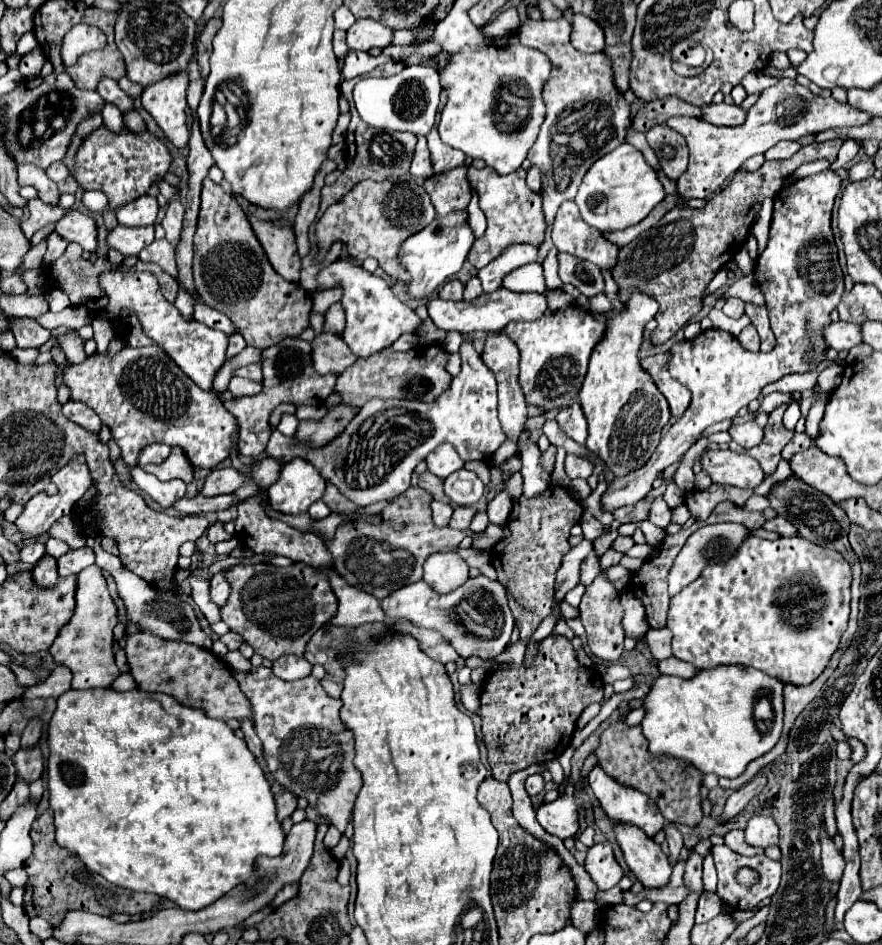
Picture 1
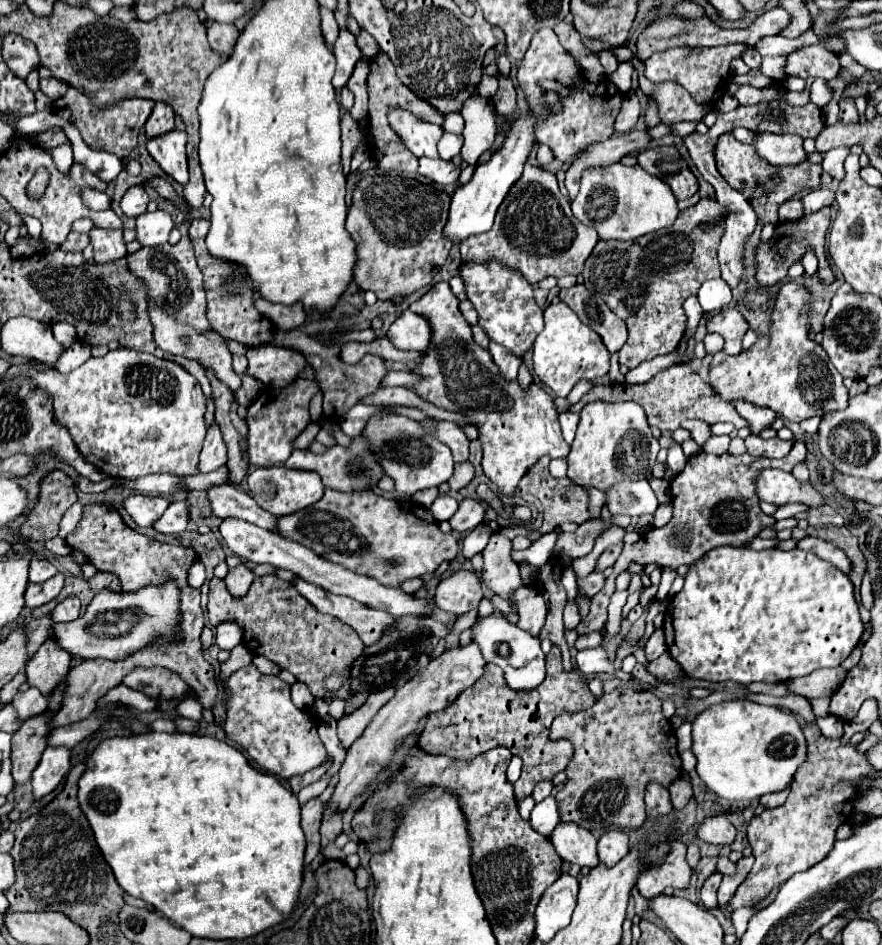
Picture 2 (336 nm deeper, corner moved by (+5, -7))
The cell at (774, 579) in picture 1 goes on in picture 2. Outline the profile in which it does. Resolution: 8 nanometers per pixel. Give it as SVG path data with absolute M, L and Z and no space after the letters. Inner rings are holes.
M716 547L690 565L684 581L684 589L670 599L664 615L664 633L668 653L694 679L734 681L740 685L754 681L784 683L810 675L820 667L838 667L864 633L850 579L832 563L802 549L754 551Z

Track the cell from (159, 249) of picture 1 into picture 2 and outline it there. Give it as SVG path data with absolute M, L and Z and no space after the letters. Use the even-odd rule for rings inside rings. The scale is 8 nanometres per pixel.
M184 235L176 245L164 243L156 247L142 247L126 259L130 273L142 279L148 289L148 317L156 345L166 353L198 361L202 369L212 369L218 381L222 381L230 391L236 391L242 381L232 369L232 355L226 339L220 337L206 319L206 293L190 237Z

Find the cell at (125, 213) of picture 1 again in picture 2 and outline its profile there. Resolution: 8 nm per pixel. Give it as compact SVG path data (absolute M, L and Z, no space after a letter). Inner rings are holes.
M136 185L136 187L130 187L126 191L126 195L122 197L122 211L128 215L128 217L138 217L146 211L146 205L148 205L148 193L146 193L146 187L144 185Z

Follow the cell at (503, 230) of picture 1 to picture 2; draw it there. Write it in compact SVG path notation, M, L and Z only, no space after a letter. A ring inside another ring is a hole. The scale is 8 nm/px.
M526 163L522 179L508 193L508 199L500 205L496 221L484 235L472 235L462 241L460 251L464 261L488 261L496 259L508 267L520 269L522 275L536 285L546 277L580 275L584 261L598 243L598 235L592 227L580 223L572 209L570 199L558 189L556 175L544 167Z

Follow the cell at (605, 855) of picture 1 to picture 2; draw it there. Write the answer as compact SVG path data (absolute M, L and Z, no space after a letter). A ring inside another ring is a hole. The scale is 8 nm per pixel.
M622 829L606 831L598 841L598 855L606 867L614 867L628 853L628 835Z

